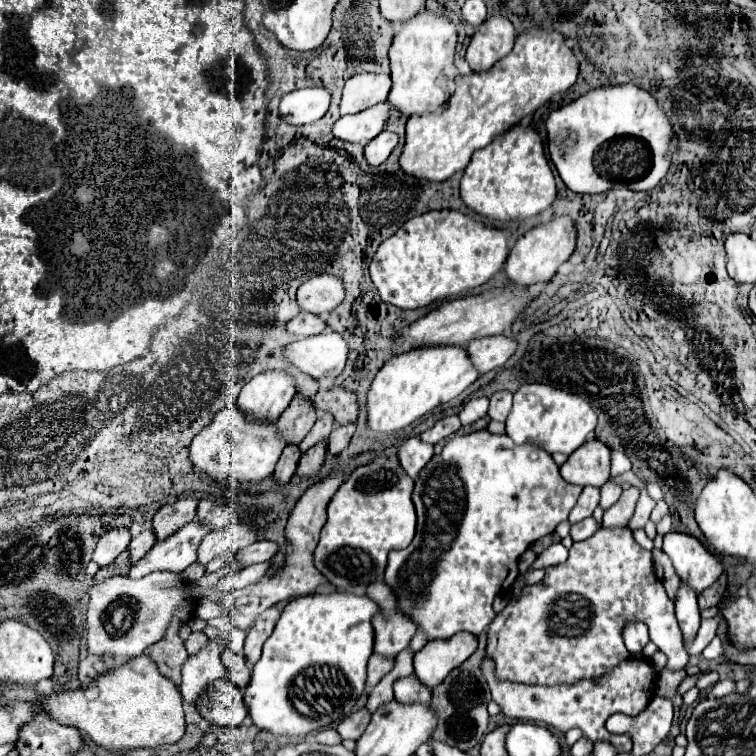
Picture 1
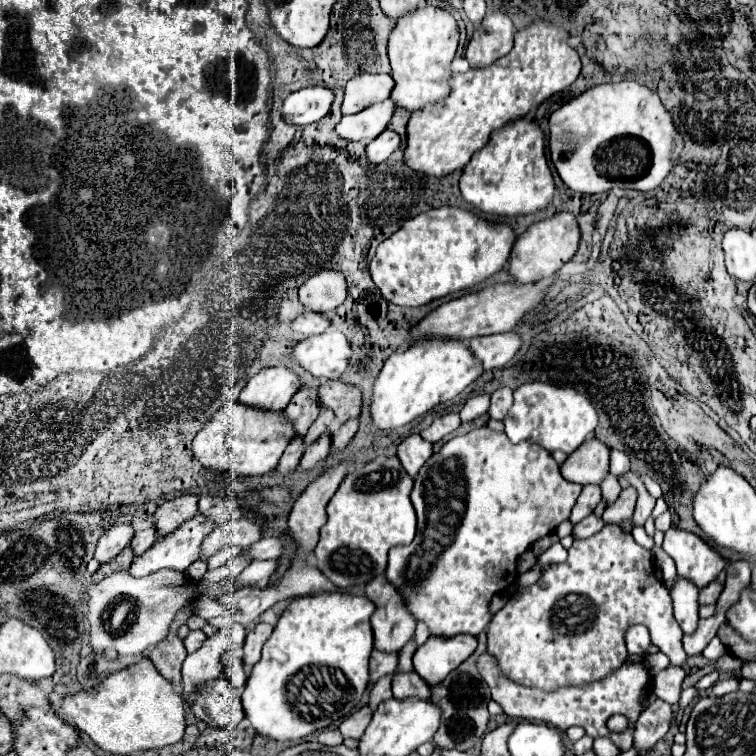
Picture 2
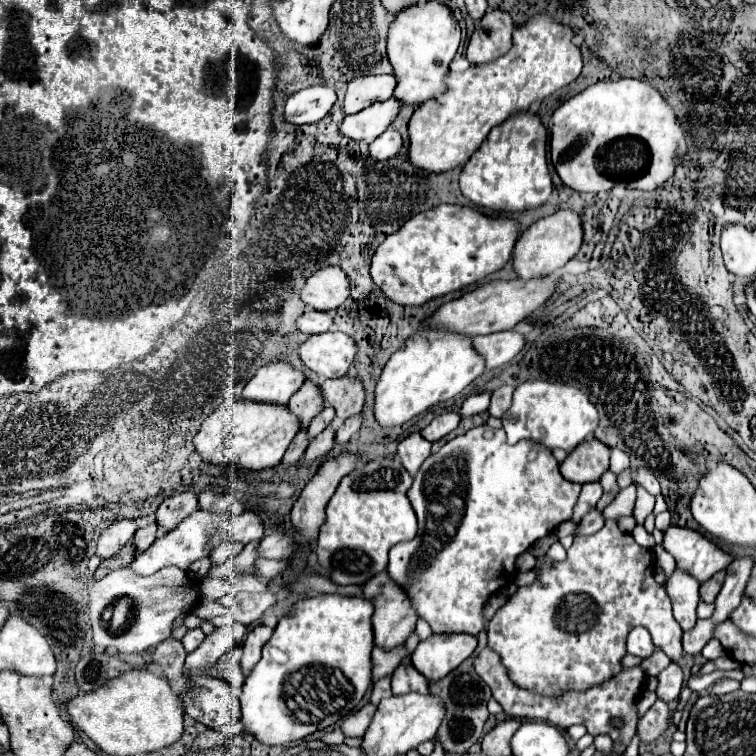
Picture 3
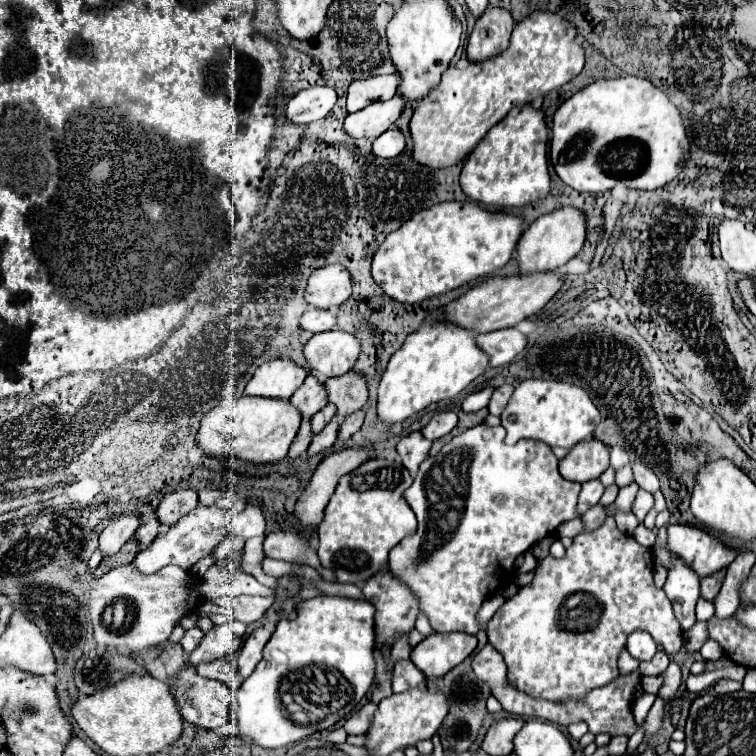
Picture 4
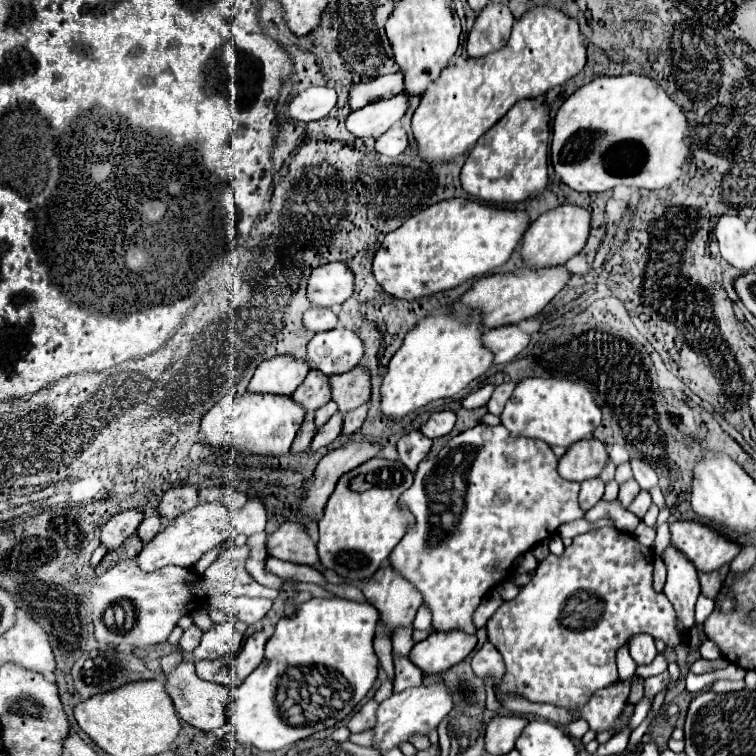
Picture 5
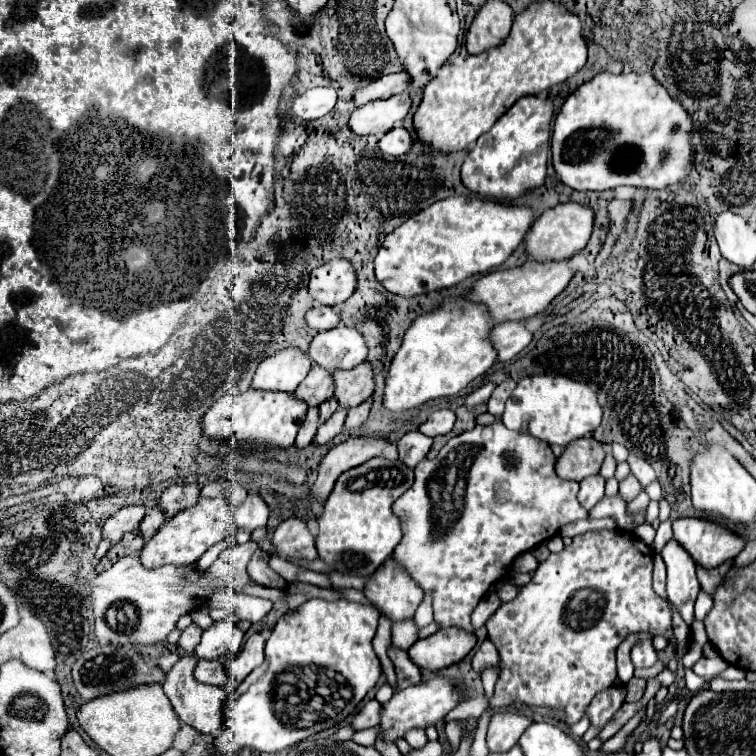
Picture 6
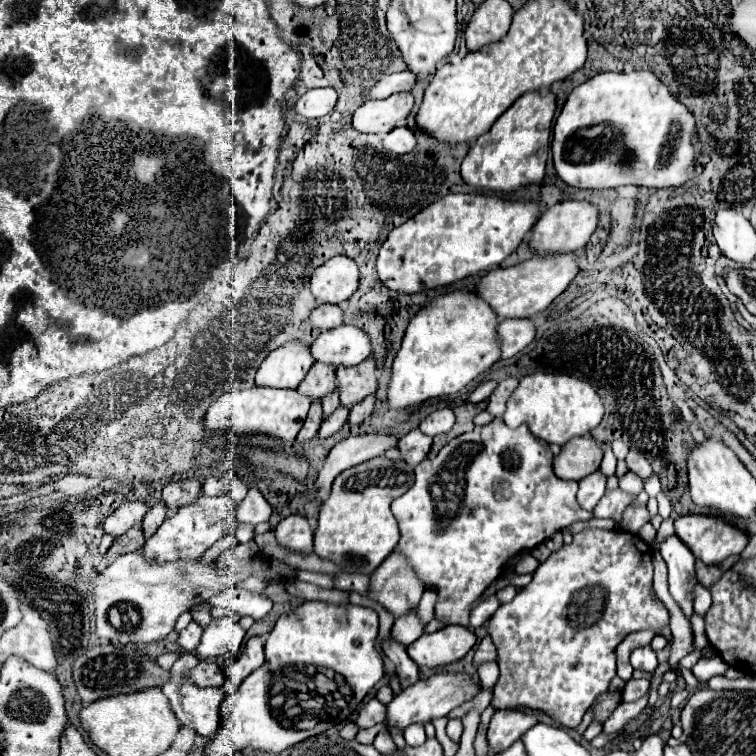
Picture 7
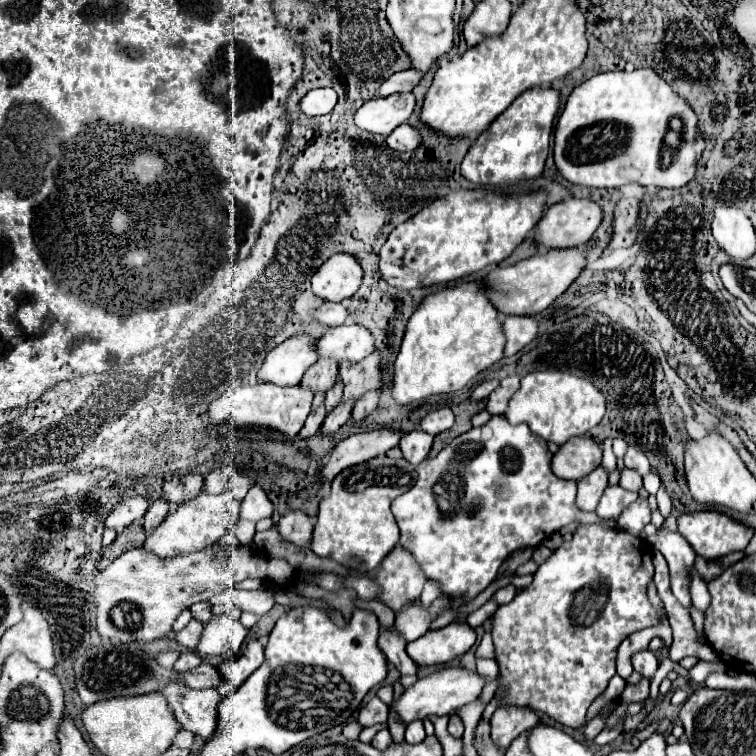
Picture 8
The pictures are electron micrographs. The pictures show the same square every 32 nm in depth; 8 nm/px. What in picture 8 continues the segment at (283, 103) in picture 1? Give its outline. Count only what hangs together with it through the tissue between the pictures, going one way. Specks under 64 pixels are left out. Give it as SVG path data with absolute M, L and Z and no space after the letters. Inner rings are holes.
M318 88L310 90L302 100L300 100L300 112L306 116L324 116L332 112L336 106L336 92L332 88Z

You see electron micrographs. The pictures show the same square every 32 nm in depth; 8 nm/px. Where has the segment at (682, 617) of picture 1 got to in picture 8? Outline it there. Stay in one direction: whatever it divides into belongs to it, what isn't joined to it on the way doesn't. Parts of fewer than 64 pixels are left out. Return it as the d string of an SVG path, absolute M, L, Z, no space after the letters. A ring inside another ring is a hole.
M662 528L648 542L656 550L660 550L662 556L666 558L666 562L670 566L672 594L676 596L676 600L680 600L680 604L686 610L690 610L690 606L692 606L692 600L690 600L690 574L692 574L694 558L696 558L690 544L686 544L686 540L678 532L666 532Z

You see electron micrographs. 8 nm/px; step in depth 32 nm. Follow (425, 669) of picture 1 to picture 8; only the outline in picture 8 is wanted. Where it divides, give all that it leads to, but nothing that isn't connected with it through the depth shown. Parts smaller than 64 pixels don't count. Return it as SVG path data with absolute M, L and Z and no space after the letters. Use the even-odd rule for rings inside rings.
M448 624L406 644L406 652L418 666L448 664L454 658L466 654L474 642L476 634L468 624Z

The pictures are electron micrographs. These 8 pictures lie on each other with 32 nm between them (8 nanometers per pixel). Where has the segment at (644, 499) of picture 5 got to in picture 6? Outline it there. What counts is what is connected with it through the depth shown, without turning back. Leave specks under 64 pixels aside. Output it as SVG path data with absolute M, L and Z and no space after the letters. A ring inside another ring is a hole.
M642 490L642 492L628 504L628 510L632 510L632 512L644 512L644 510L648 508L648 504L650 504L650 496Z

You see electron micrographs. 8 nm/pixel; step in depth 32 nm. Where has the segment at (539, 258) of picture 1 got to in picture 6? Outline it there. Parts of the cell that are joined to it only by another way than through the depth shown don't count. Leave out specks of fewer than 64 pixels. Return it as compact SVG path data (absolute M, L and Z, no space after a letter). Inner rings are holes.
M576 202L558 204L550 210L546 210L538 220L534 220L532 228L528 230L528 234L524 238L524 252L534 262L568 260L586 246L586 242L592 234L592 224L594 224L592 208L576 204Z

